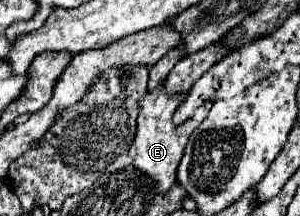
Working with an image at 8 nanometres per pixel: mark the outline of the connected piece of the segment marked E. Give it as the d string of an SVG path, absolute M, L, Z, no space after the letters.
M160 83L154 91L146 93L146 97L140 103L138 131L136 131L134 143L130 147L130 157L134 159L134 167L138 167L142 173L146 173L156 183L156 193L166 193L176 183L176 169L184 155L188 137L208 115L208 105L206 105L194 113L194 119L188 119L186 123L182 123L182 127L174 127L172 115L182 99L184 99L182 95L166 95L162 89L162 83Z

